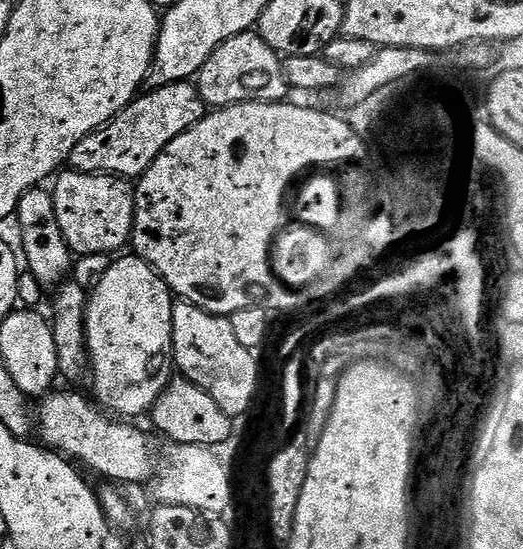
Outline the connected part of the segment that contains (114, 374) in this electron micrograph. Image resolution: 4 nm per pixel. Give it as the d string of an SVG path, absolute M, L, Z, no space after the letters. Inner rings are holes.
M116 257L111 263L109 272L105 272L105 276L97 279L87 300L89 382L95 386L115 386L115 398L107 402L108 411L119 416L131 416L127 415L131 413L146 415L161 396L163 389L171 383L173 377L171 353L175 345L174 307L173 295L167 283L149 263L140 258ZM127 398L135 398L135 403L131 403Z

